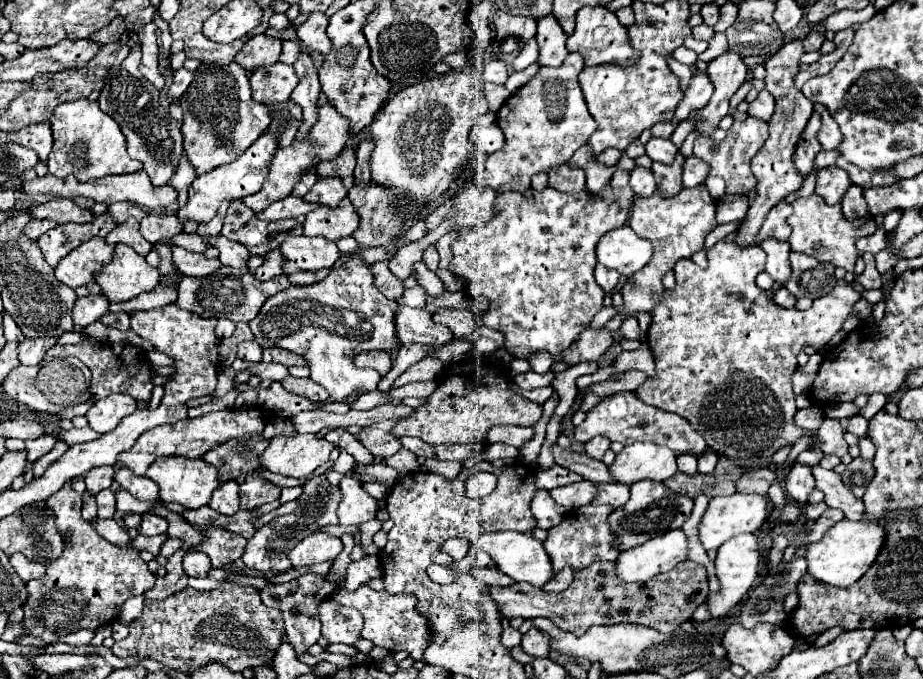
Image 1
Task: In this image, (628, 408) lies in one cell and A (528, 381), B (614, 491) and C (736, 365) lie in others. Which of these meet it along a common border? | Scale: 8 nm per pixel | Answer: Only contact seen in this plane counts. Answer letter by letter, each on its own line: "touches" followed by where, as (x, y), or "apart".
A: apart
B: apart
C: touches (675, 414)

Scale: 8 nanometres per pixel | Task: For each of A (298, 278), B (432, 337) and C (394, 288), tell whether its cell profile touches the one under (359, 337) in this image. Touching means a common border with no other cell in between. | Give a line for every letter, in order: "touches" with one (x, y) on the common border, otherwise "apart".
A: touches (311, 283)
B: touches (392, 323)
C: touches (374, 281)

